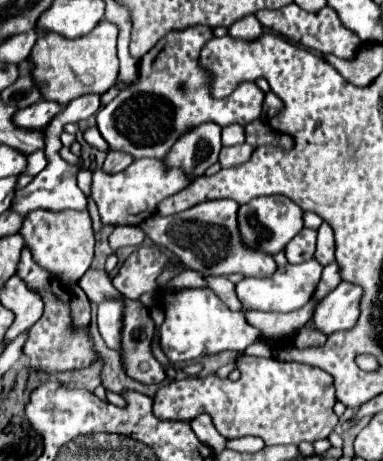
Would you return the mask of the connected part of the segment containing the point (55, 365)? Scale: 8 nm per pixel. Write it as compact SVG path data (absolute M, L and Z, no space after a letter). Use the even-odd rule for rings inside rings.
M27 246L21 250L21 260L17 264L17 276L29 288L33 288L33 292L37 292L43 298L43 304L45 304L43 316L29 330L27 342L23 346L23 352L29 356L29 370L55 374L55 372L67 372L67 370L81 370L81 368L89 366L91 362L99 360L101 354L95 350L93 338L89 336L89 328L87 326L73 326L73 318L71 318L71 298L73 298L73 294L71 294L71 288L63 280L53 276L49 270L41 268L33 260L33 254Z

